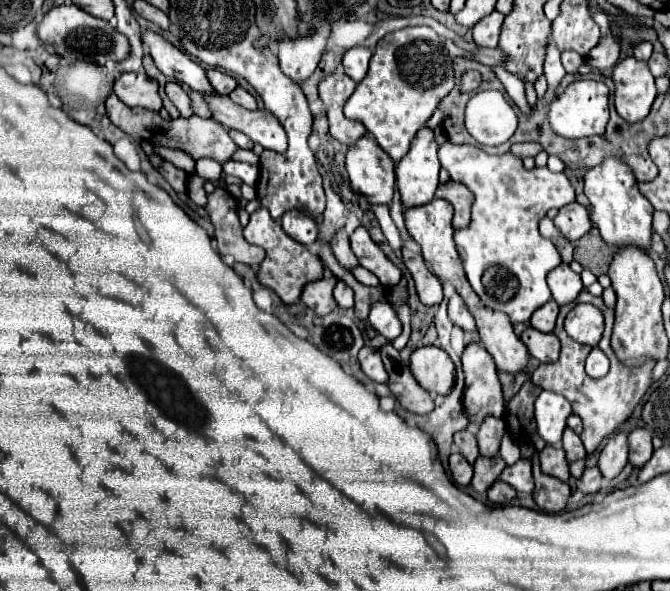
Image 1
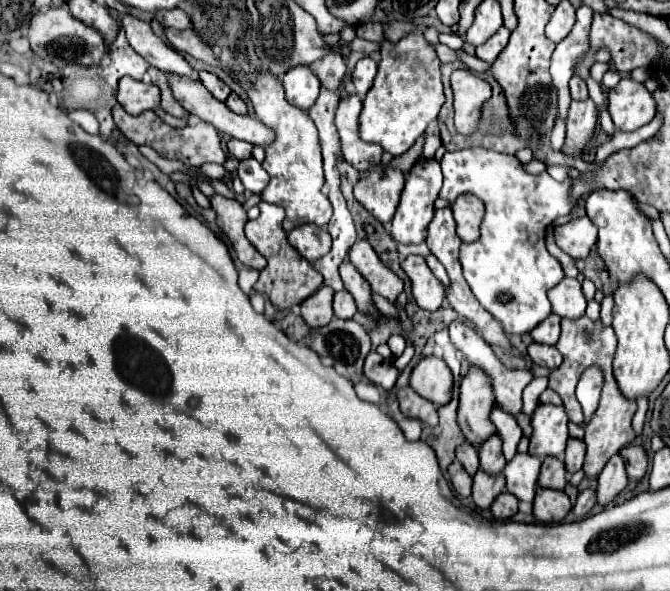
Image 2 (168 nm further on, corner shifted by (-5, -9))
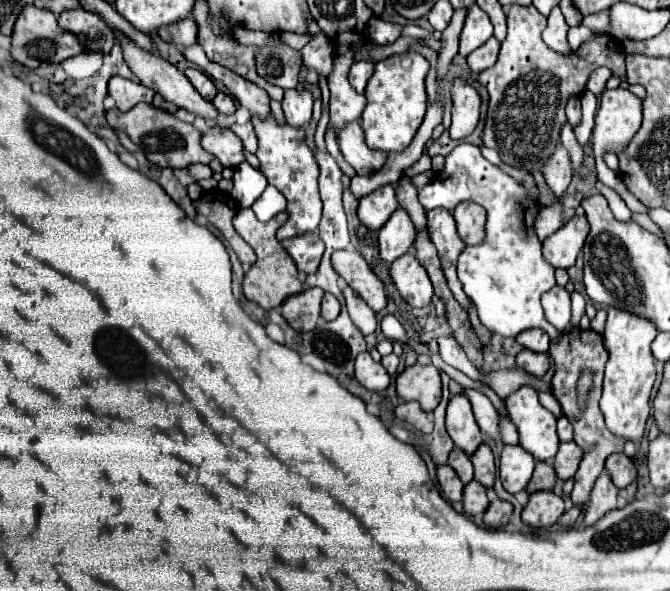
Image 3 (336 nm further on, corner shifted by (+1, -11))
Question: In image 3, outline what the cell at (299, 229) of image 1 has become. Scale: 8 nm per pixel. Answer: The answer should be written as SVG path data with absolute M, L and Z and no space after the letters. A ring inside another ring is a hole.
M306 233L306 235L286 239L282 241L282 245L292 255L298 271L314 273L318 269L324 253L324 243L316 233Z

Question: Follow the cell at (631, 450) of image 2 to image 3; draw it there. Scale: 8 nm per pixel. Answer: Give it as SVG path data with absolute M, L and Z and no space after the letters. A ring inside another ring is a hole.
M614 453L606 459L606 471L614 479L614 485L618 489L628 487L636 479L636 467L632 459L628 459L624 453Z

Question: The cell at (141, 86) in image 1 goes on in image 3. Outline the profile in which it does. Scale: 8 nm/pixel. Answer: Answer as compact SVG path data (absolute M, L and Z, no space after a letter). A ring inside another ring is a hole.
M112 77L108 81L108 93L116 101L116 107L120 111L128 111L134 105L138 105L140 101L152 103L152 97L154 97L152 89L144 87L142 83L134 83L134 81L122 79L122 77Z

